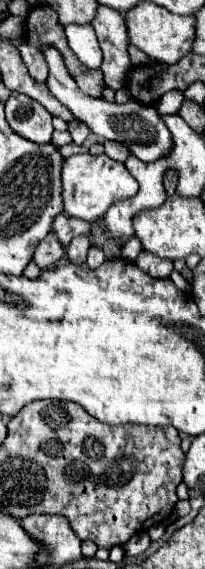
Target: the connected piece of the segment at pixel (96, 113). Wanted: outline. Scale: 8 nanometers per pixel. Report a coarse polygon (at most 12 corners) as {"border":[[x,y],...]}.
{"border":[[55,47],[47,87],[95,135],[155,161],[171,133],[155,107],[83,95]]}

